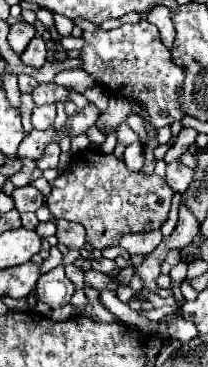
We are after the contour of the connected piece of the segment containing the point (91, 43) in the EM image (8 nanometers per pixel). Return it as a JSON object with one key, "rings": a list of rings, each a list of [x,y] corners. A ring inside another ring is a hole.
{"rings":[[[75,19],[73,23],[83,29],[85,45],[81,47],[79,59],[81,69],[91,79],[95,79],[115,97],[141,103],[157,129],[173,125],[175,121],[181,121],[185,117],[177,93],[177,87],[185,81],[185,71],[173,61],[171,51],[161,43],[157,27],[149,25],[149,21],[145,19],[141,19],[135,25],[125,23],[111,31],[103,31],[89,19]]]}

